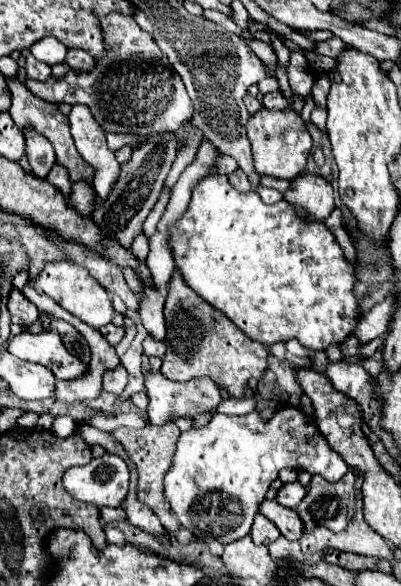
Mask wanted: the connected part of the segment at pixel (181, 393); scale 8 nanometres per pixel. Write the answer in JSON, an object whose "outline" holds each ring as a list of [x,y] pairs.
{"outline":[[[152,370],[146,376],[146,394],[150,398],[150,406],[148,406],[148,418],[152,424],[162,426],[166,422],[174,422],[176,418],[192,418],[200,412],[212,412],[216,408],[216,404],[220,402],[220,392],[218,386],[210,380],[210,378],[196,378],[190,382],[174,382],[168,380],[166,376],[162,376],[160,372]]]}

